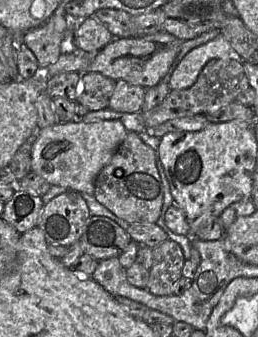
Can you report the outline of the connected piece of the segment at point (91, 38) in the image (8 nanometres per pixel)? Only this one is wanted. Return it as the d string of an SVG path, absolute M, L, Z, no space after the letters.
M95 16L78 24L74 32L73 45L76 50L95 54L108 45L114 36Z

